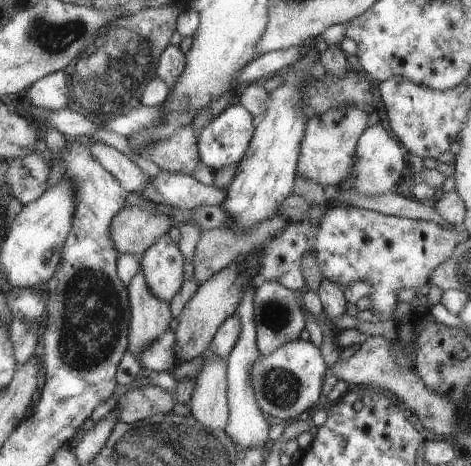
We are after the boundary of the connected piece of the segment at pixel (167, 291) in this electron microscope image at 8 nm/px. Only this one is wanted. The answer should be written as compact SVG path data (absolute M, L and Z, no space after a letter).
M168 233L162 235L139 258L149 288L156 296L170 302L183 285L184 257Z

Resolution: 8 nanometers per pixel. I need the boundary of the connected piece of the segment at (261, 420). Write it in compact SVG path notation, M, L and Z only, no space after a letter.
M253 282L242 295L240 308L237 312L241 317L241 336L237 340L233 351L227 356L227 403L229 406L229 417L224 430L229 432L234 444L238 445L238 450L248 447L264 446L269 439L269 428L271 419L260 410L257 405L254 389L251 385L251 366L259 357L259 350L256 344L257 330L254 324L254 295L255 288Z

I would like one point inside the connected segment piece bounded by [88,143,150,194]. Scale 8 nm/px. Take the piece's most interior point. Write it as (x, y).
(131, 176)

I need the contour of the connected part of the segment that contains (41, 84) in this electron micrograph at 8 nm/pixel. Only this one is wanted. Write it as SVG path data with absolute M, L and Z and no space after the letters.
M80 58L74 60L67 70L53 72L32 83L26 93L31 104L50 110L63 109L67 103L67 74L74 72L77 62L80 62Z

